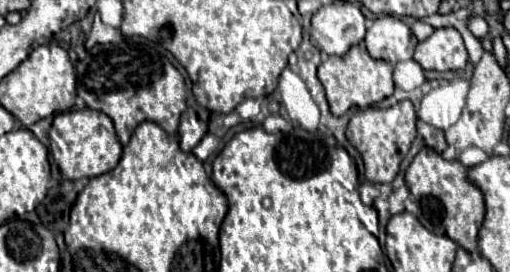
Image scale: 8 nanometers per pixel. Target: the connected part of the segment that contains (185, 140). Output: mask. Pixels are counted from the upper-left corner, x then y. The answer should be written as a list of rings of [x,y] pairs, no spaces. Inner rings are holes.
[[[192,108],[186,110],[180,118],[180,130],[178,130],[180,132],[180,148],[184,152],[190,152],[202,140],[206,130],[208,130],[206,122],[202,122]]]

